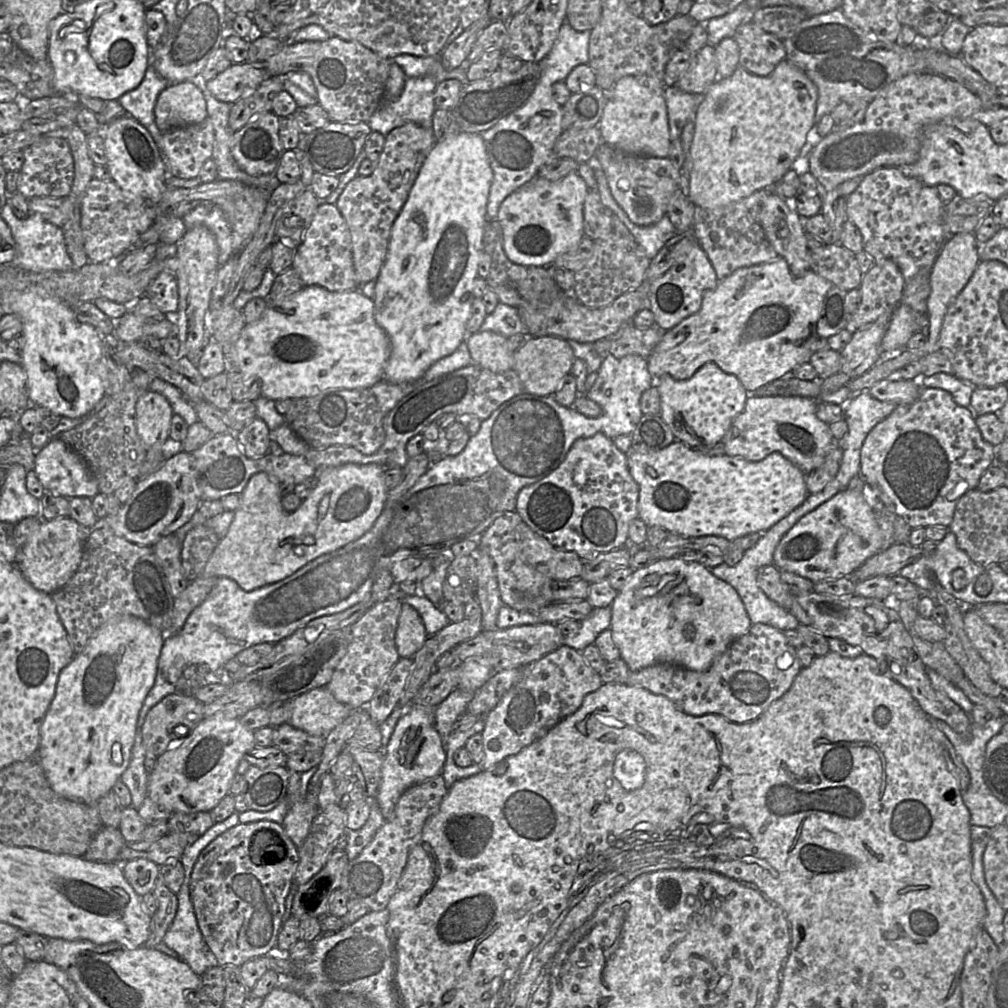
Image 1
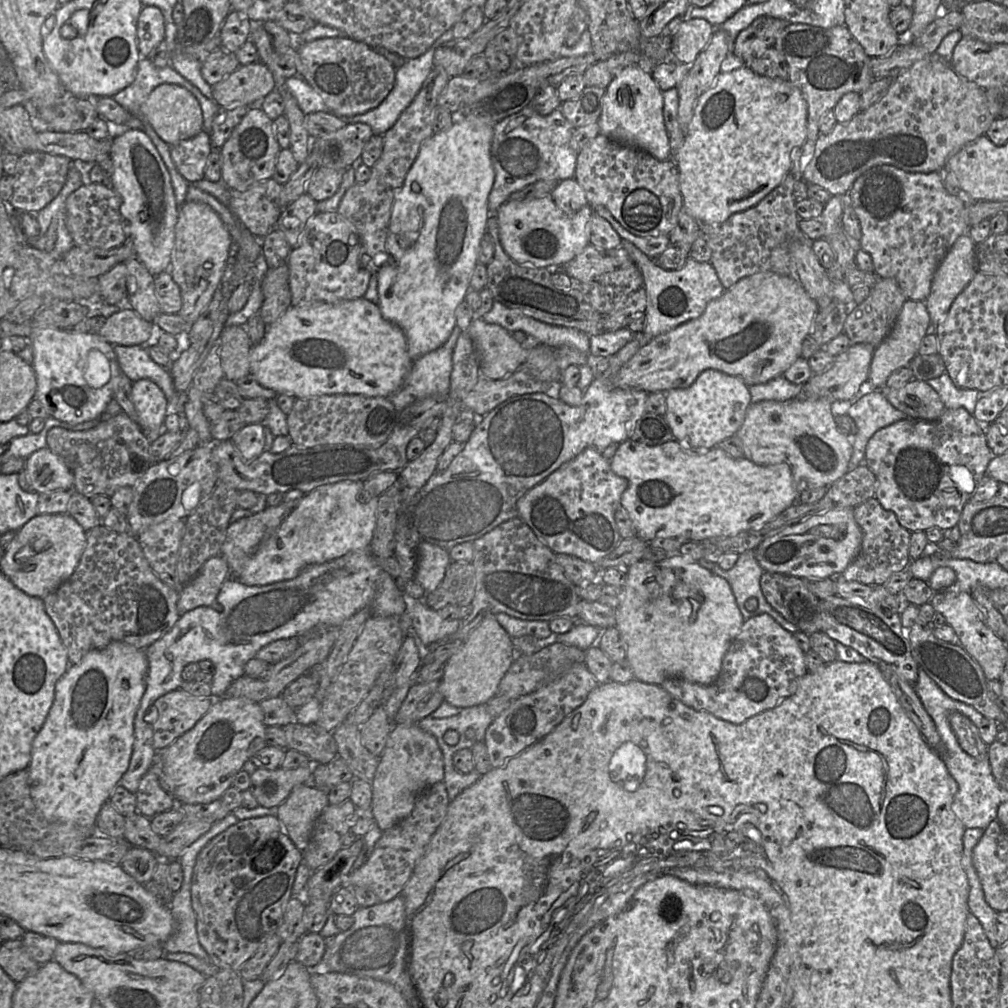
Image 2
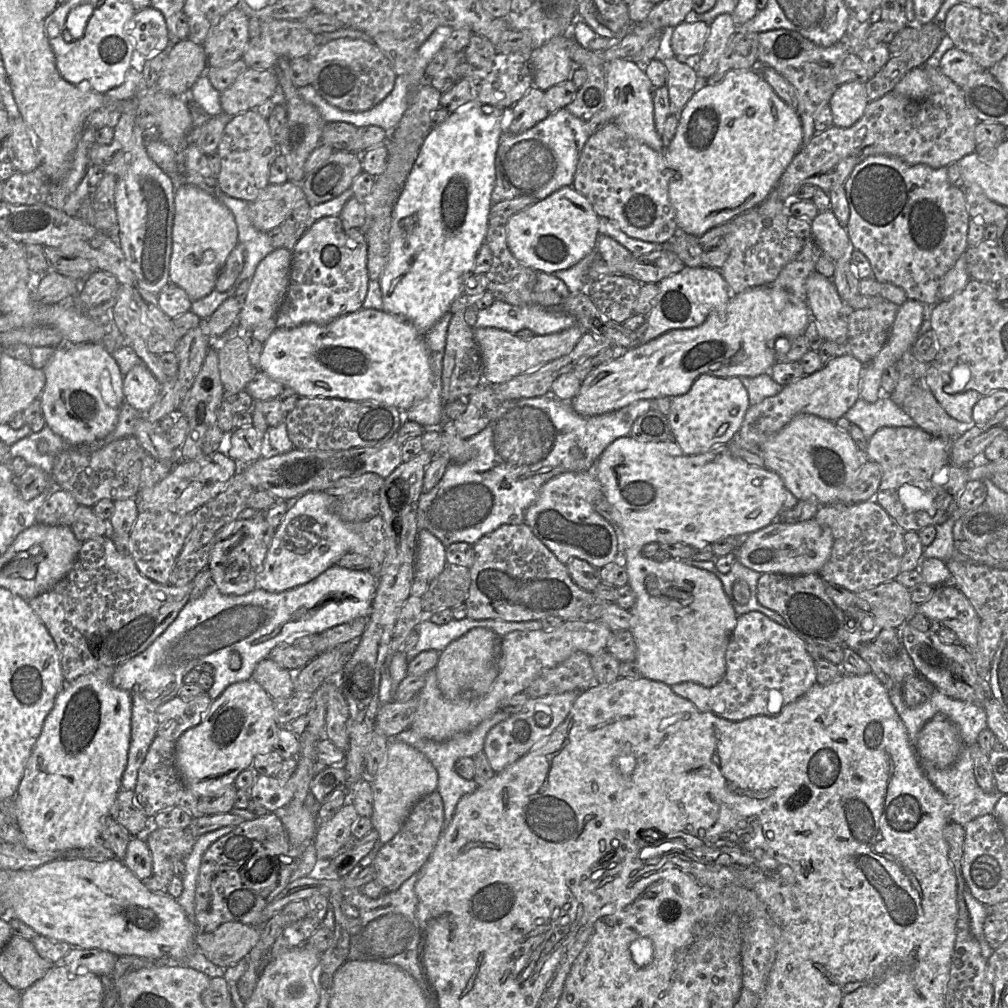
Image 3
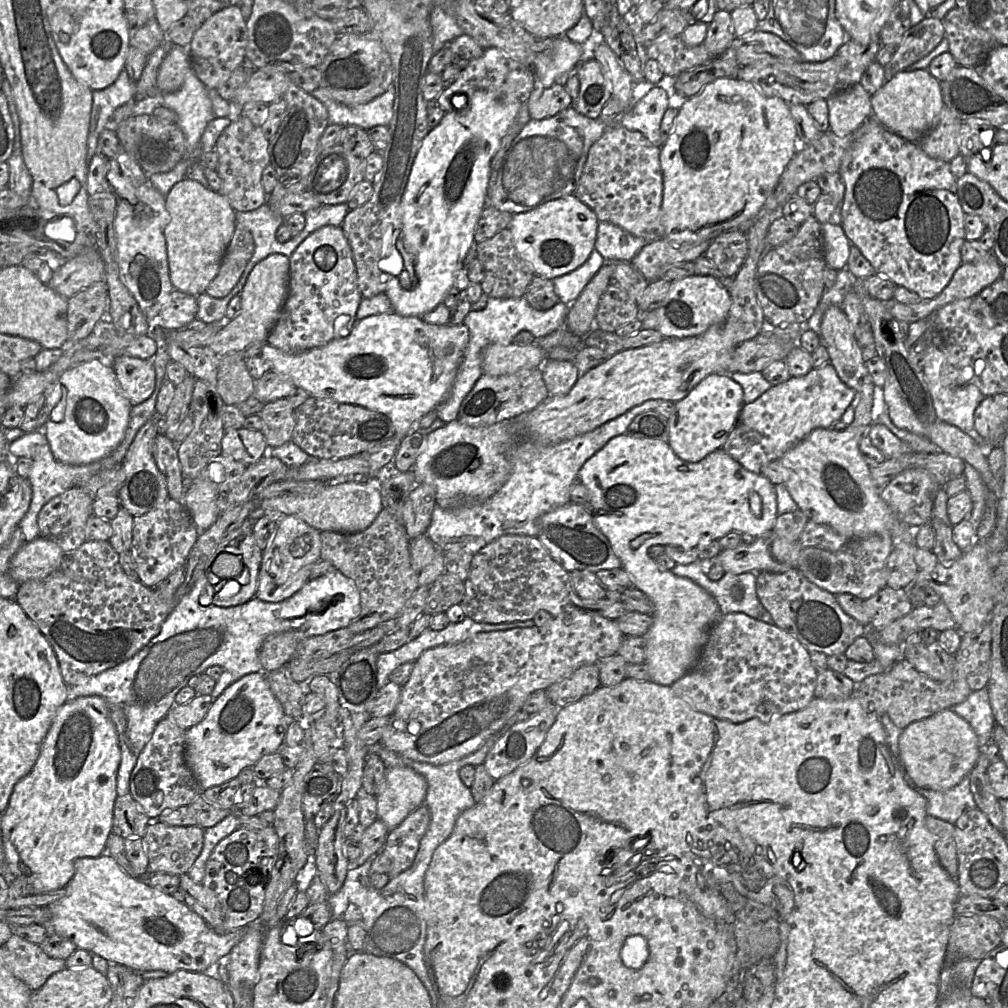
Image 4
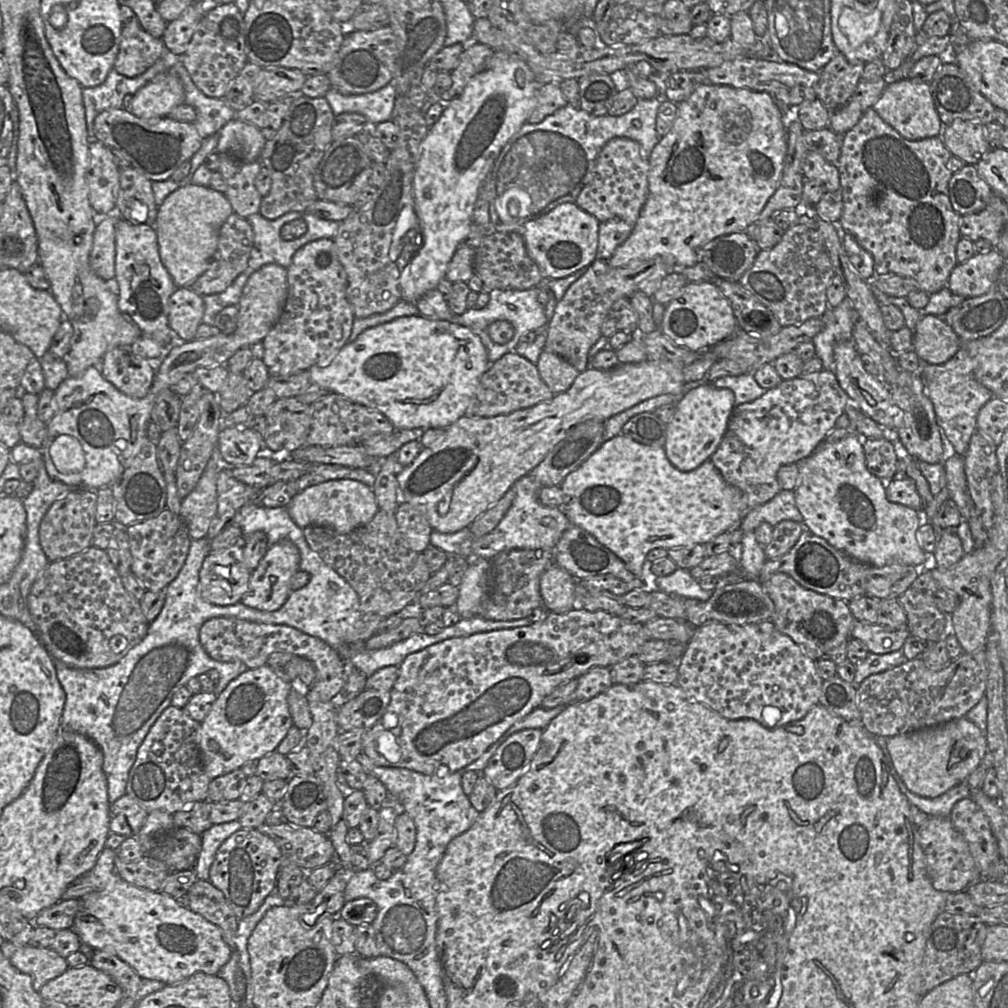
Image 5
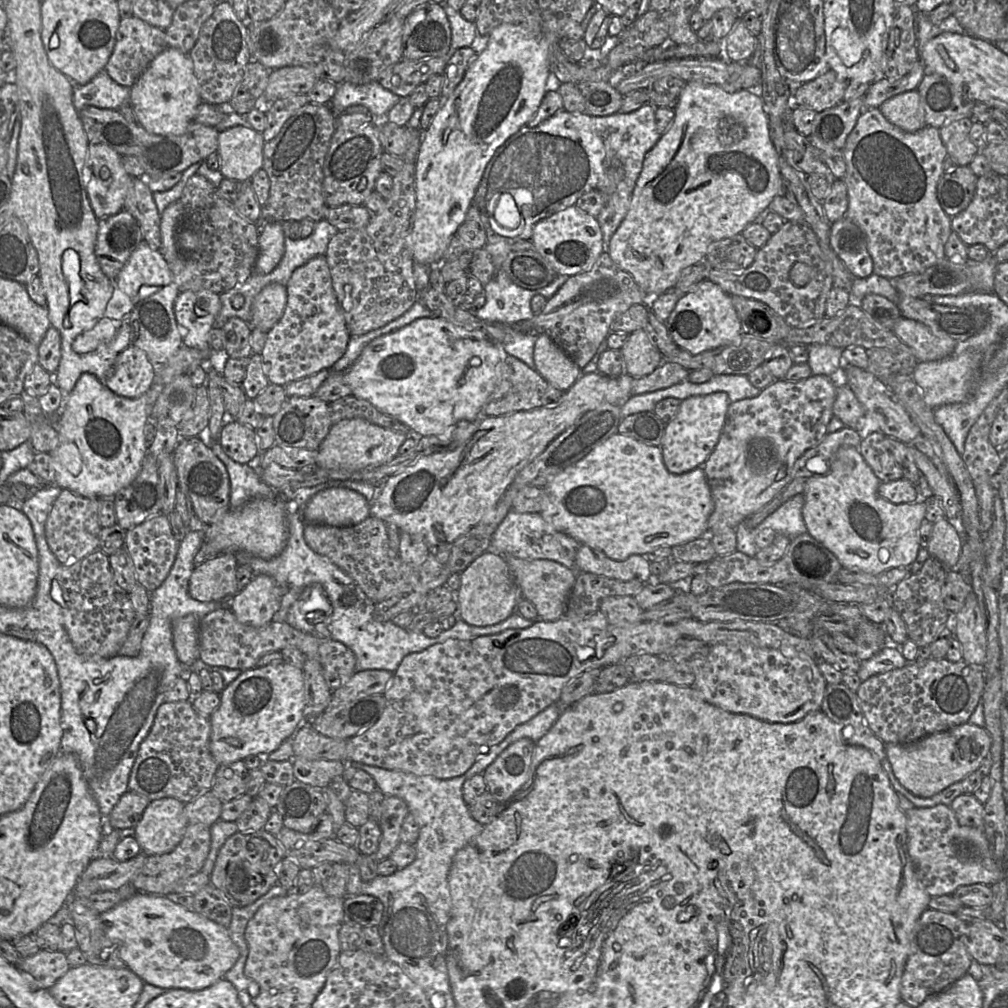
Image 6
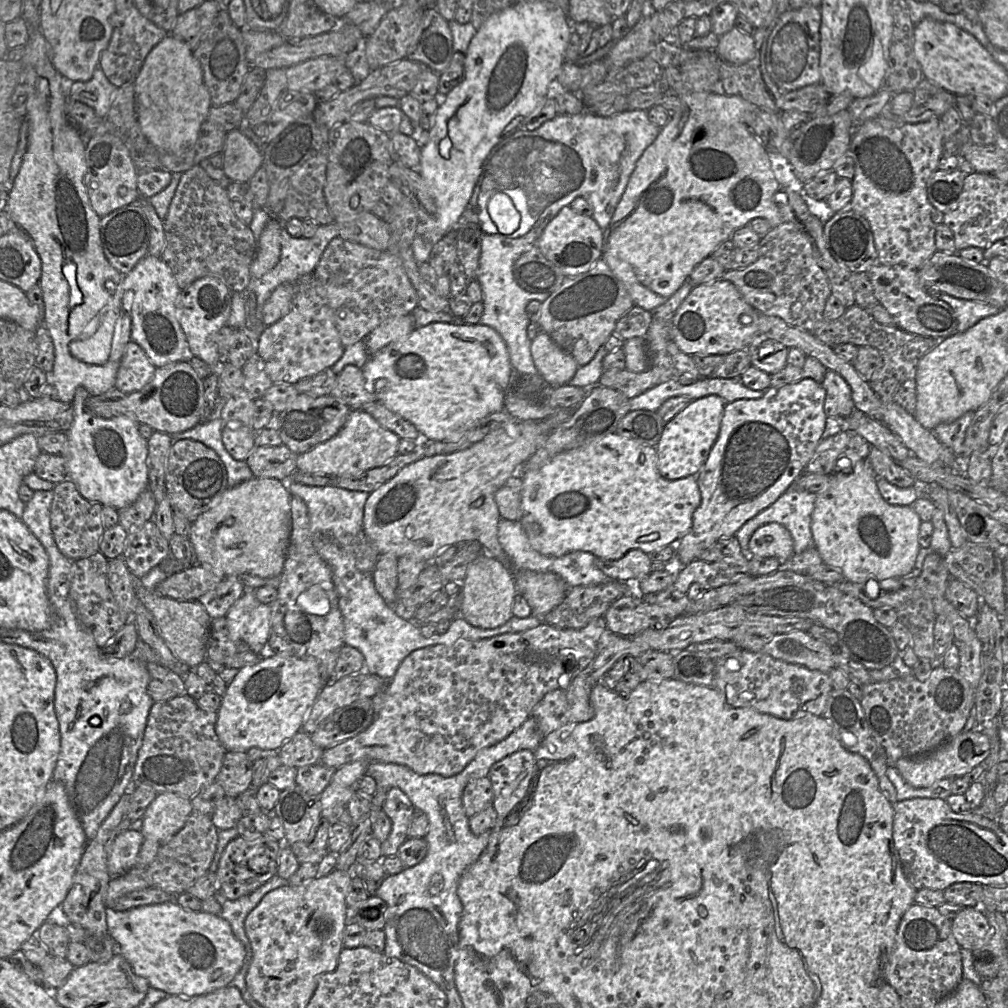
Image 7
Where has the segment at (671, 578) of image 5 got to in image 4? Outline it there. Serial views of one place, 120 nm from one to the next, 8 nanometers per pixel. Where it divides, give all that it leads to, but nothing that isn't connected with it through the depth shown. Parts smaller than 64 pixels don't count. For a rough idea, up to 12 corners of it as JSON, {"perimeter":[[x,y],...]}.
{"perimeter":[[699,561],[676,564],[716,600],[720,616],[741,612],[767,624],[756,573],[726,572],[712,581]]}

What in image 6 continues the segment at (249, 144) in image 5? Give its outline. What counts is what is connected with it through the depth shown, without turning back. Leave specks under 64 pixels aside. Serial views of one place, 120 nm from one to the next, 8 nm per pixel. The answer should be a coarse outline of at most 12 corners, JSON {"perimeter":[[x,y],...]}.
{"perimeter":[[262,133],[218,134],[224,178],[250,181],[263,167]]}

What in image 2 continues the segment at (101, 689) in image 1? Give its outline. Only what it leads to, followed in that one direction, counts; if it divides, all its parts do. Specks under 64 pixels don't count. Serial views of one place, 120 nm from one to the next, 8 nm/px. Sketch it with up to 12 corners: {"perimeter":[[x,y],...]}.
{"perimeter":[[145,650],[70,665],[35,736],[31,797],[96,828],[127,771]]}

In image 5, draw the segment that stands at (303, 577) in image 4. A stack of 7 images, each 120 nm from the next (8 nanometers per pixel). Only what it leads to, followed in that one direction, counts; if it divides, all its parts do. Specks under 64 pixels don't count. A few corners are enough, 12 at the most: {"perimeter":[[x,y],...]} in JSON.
{"perimeter":[[295,544],[270,546],[240,603],[280,609],[299,571]]}

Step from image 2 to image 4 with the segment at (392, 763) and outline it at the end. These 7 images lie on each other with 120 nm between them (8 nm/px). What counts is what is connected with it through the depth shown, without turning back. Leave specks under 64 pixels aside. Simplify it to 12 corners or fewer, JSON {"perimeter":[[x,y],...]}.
{"perimeter":[[410,767],[387,769],[378,819],[395,829],[424,803],[426,779]]}

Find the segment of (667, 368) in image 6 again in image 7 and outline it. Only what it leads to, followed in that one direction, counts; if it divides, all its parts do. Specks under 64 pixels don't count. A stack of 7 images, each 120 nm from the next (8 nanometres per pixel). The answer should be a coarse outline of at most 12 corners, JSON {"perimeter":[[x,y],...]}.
{"perimeter":[[673,369],[603,371],[599,385],[631,399],[672,379]]}

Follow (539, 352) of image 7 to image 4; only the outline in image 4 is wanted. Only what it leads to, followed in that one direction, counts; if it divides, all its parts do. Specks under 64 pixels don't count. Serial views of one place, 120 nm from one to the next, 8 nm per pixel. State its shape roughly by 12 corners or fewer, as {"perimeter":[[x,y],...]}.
{"perimeter":[[546,359],[550,396],[566,395],[580,377],[574,363]]}

